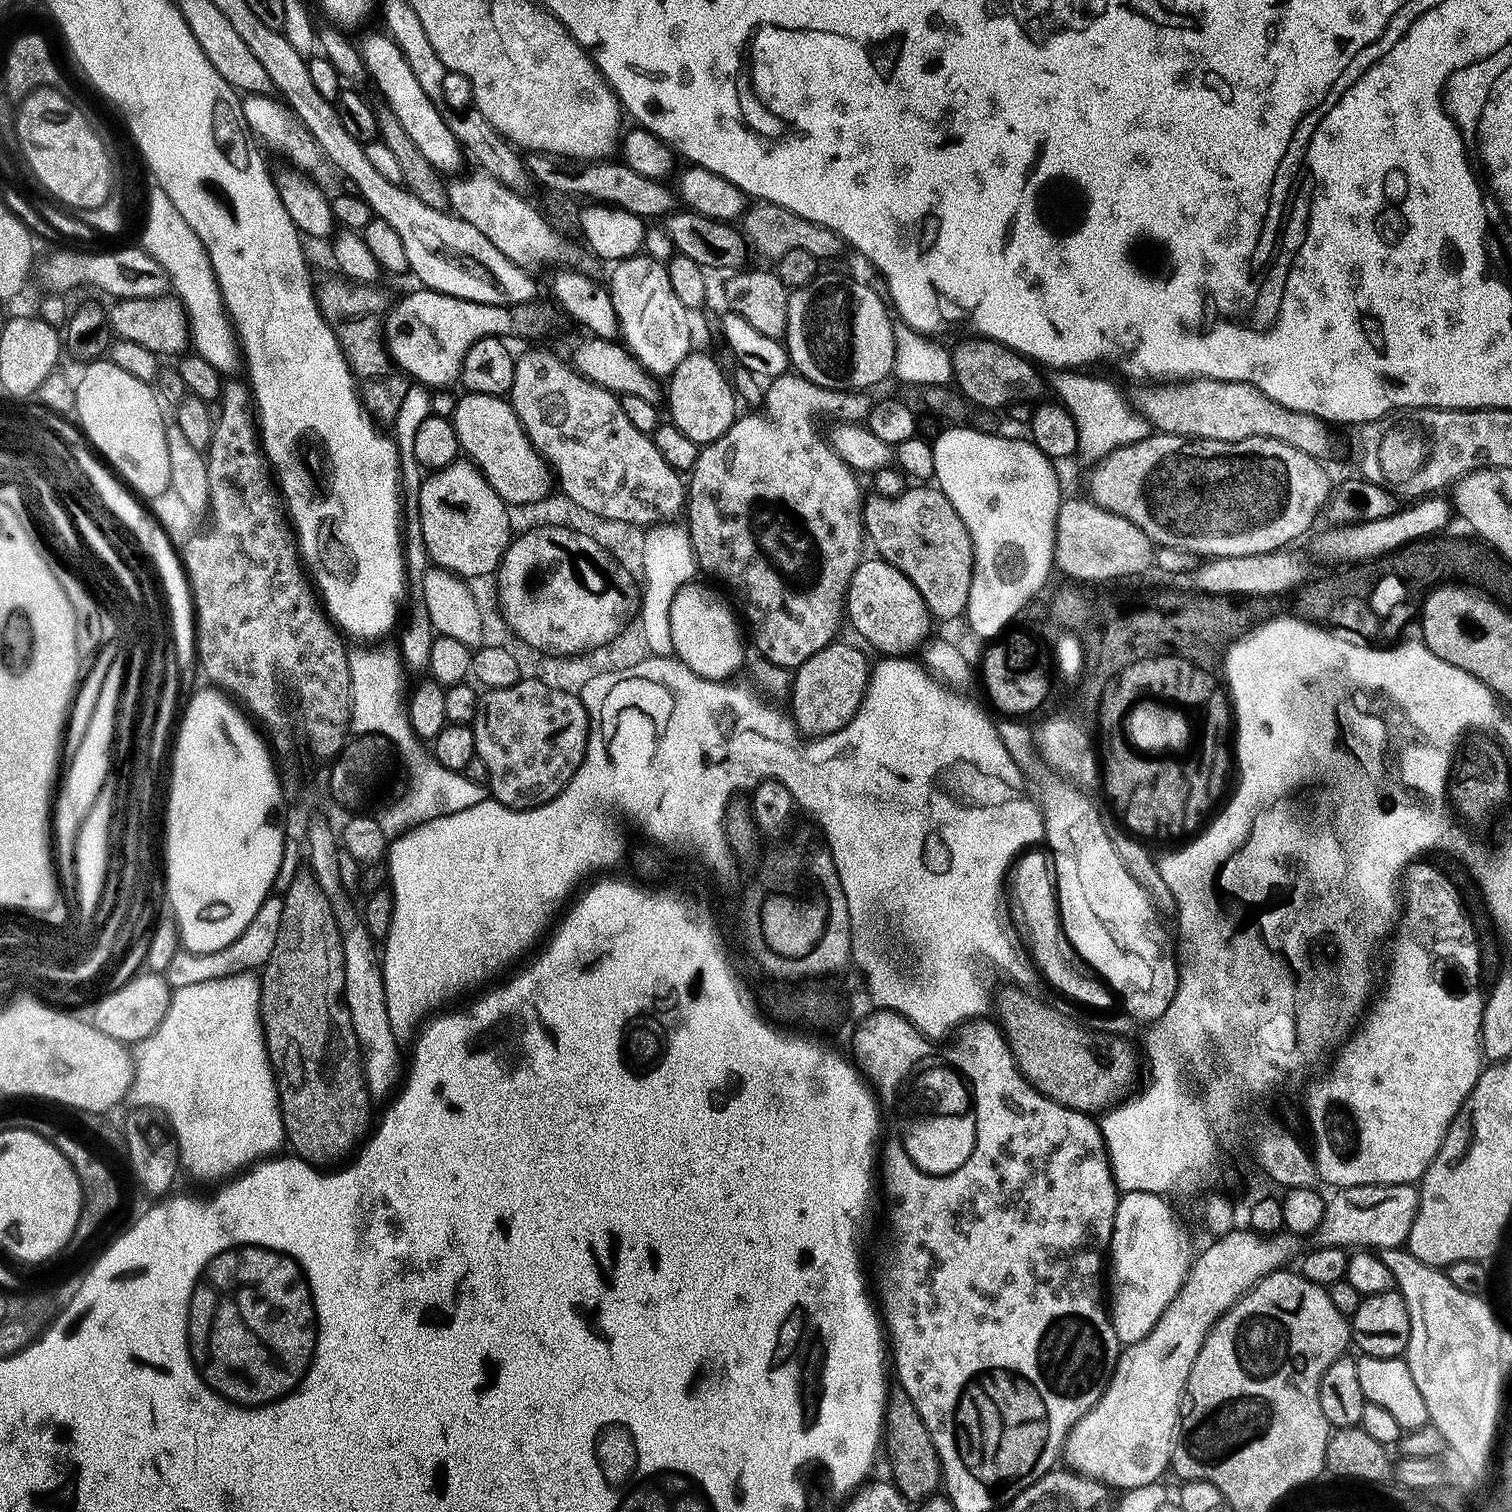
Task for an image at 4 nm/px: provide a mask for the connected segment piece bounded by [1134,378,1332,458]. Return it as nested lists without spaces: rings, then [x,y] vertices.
[[[1192,378],[1187,382],[1168,382],[1163,386],[1144,386],[1136,396],[1135,411],[1148,420],[1157,433],[1170,436],[1187,436],[1201,440],[1245,440],[1255,436],[1265,436],[1278,442],[1286,442],[1298,450],[1317,458],[1324,458],[1332,448],[1332,436],[1328,433],[1329,425],[1305,412],[1290,410],[1262,394],[1249,384],[1226,382],[1225,380],[1205,380]]]

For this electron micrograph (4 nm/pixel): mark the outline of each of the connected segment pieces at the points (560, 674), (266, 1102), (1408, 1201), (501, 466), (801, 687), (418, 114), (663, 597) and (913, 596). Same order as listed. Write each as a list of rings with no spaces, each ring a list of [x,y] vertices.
[[[496,573],[474,575],[469,577],[467,581],[468,589],[475,596],[474,606],[477,607],[479,618],[477,640],[469,642],[469,648],[473,650],[478,648],[496,649],[508,652],[509,655],[517,659],[519,672],[523,679],[540,680],[548,686],[577,695],[591,679],[598,678],[601,674],[608,674],[614,669],[613,643],[604,643],[593,651],[583,652],[580,656],[548,656],[543,652],[534,650],[529,643],[522,641],[510,630],[509,624],[500,612]]]
[[[276,894],[269,895],[250,926],[222,951],[198,955],[178,950],[164,971],[165,980],[175,990],[171,993],[165,1017],[154,1032],[134,1048],[135,1076],[130,1100],[136,1103],[137,1109],[161,1112],[168,1119],[176,1135],[174,1145],[183,1171],[200,1180],[223,1181],[279,1153],[280,1143],[283,1145],[286,1140],[278,1081],[268,1060],[268,1047],[260,1022],[260,981],[248,972],[224,976],[228,972],[228,964],[236,968],[263,967],[274,948],[282,912],[283,899]]]
[[[1349,1183],[1346,1188],[1343,1188],[1336,1190],[1341,1190],[1341,1192],[1327,1197],[1322,1222],[1314,1233],[1317,1245],[1345,1250],[1381,1250],[1401,1247],[1407,1241],[1420,1205],[1420,1193],[1415,1183],[1396,1185],[1354,1185]]]
[[[477,392],[461,397],[450,419],[463,455],[480,469],[505,504],[532,504],[546,499],[554,488],[554,473],[524,433],[511,403],[503,396]]]
[[[828,644],[818,654],[806,658],[793,673],[760,658],[754,666],[754,674],[763,688],[774,693],[786,693],[792,684],[792,708],[797,728],[808,738],[819,738],[830,732],[844,728],[856,717],[856,712],[864,701],[864,692],[868,688],[870,660],[863,656],[852,644]]]
[[[368,36],[364,41],[359,41],[358,49],[371,83],[376,83],[377,90],[384,95],[383,103],[398,116],[398,121],[423,157],[440,174],[454,171],[460,164],[460,156],[462,157],[460,144],[454,138],[446,116],[440,113],[441,109],[432,104],[430,98],[426,98],[422,86],[418,86],[418,78],[414,78],[406,58],[400,53],[391,36]]]
[[[665,522],[649,527],[643,533],[644,541],[640,544],[640,564],[644,567],[644,580],[642,576],[642,599],[638,613],[638,625],[640,624],[641,630],[644,631],[644,644],[649,648],[647,651],[653,656],[671,657],[673,655],[670,626],[671,602],[676,592],[689,583],[695,577],[692,575],[697,575],[698,572],[696,555],[688,537],[688,529],[681,525],[679,528],[678,525],[679,523],[676,522]]]
[[[879,558],[861,559],[854,570],[848,587],[846,620],[865,640],[888,658],[904,658],[921,647],[929,639],[934,617],[929,612],[922,594],[893,564]]]

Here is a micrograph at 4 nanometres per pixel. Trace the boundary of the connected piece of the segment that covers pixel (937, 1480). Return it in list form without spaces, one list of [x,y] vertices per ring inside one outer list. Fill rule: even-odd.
[[[898,1382],[889,1387],[888,1404],[885,1408],[886,1440],[892,1448],[893,1483],[911,1503],[918,1504],[935,1495],[942,1482],[940,1456],[930,1438],[925,1422],[918,1414],[913,1399]]]

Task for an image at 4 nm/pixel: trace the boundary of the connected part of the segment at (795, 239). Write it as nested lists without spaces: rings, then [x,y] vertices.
[[[756,202],[742,216],[742,231],[748,241],[751,251],[756,252],[764,260],[780,261],[784,255],[803,254],[813,255],[819,262],[832,260],[840,251],[845,251],[844,240],[835,232],[821,224],[810,222],[790,210],[777,204]]]

